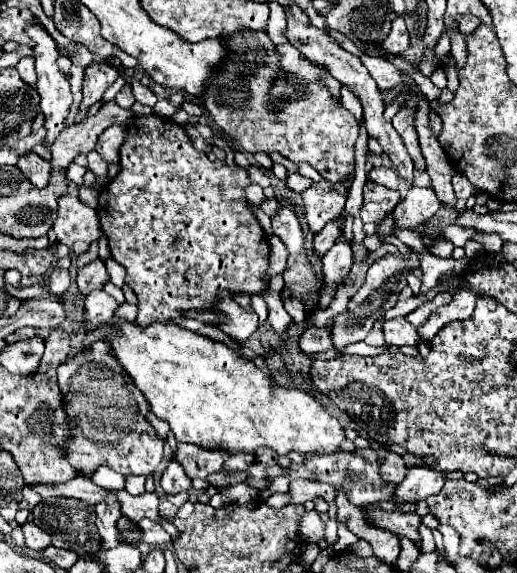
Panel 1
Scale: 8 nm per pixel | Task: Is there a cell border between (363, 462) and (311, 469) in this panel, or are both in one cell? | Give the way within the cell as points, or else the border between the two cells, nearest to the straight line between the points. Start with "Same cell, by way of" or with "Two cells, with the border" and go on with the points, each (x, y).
Same cell, by way of (355, 461), (342, 457)

